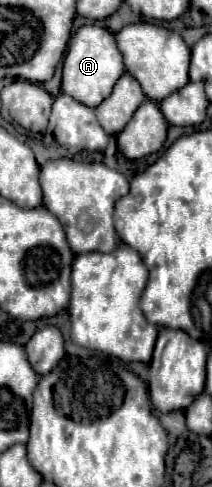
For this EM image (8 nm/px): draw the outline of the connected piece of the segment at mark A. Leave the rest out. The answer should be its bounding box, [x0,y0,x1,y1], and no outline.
[62,26,124,108]

